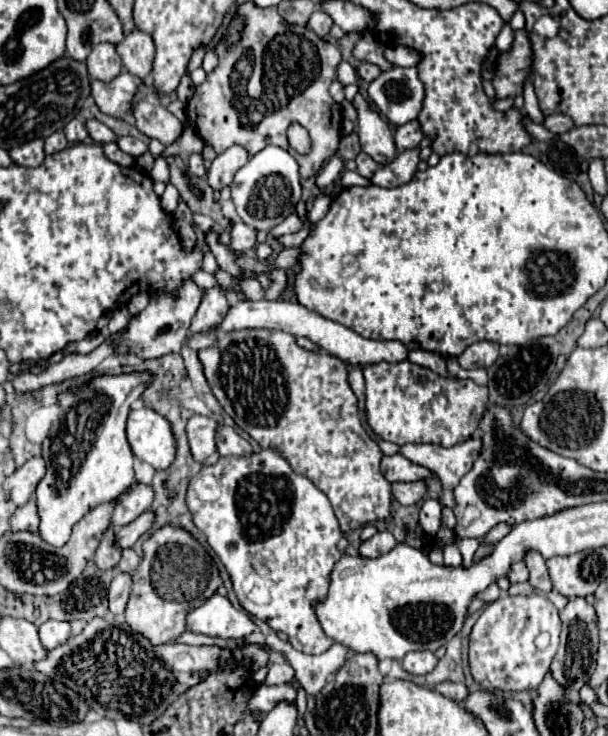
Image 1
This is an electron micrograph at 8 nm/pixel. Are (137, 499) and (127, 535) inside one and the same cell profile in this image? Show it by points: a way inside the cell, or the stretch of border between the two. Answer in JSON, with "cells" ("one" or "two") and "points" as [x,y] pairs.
{"cells":"two","points":[[114,530],[134,522],[138,516],[141,516],[150,509]]}

